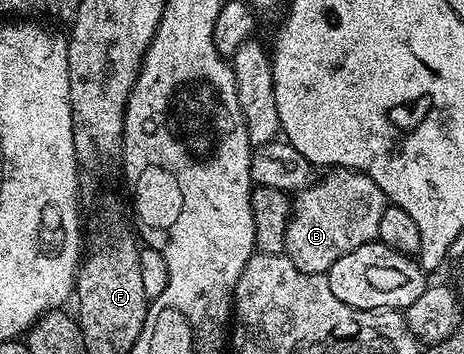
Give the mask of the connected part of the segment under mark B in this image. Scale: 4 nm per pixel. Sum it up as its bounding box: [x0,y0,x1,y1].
[285,167,389,274]

